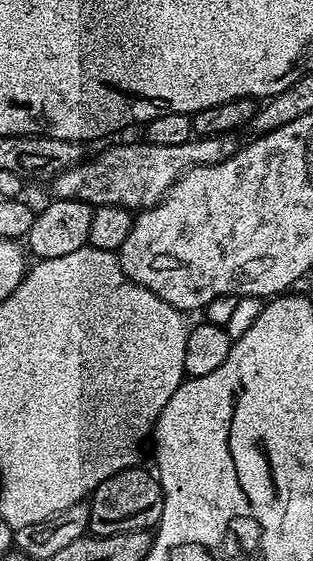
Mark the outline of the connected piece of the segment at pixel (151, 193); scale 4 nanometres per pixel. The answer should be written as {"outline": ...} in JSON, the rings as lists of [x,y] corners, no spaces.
{"outline":[[[215,134],[212,138],[193,137],[186,144],[150,144],[143,140],[128,142],[125,146],[112,146],[97,158],[89,157],[51,179],[53,195],[85,202],[90,207],[124,206],[139,212],[159,206],[172,185],[192,166],[214,164],[228,158],[238,148],[237,135]]]}

